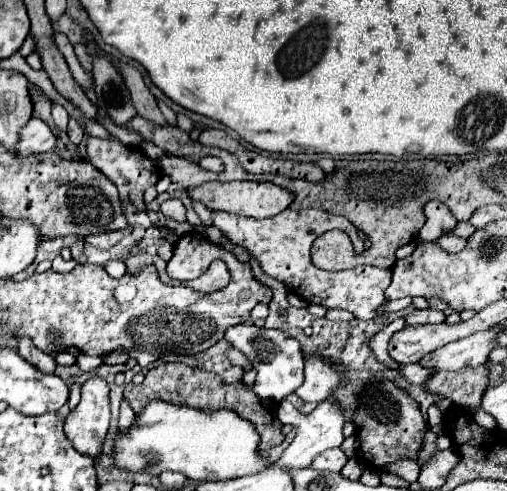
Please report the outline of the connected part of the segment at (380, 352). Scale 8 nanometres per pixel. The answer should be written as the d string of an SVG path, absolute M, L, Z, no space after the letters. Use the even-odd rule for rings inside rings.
M404 318L394 320L373 336L369 344L369 349L374 353L376 359L394 371L398 371L399 364L389 356L388 343L393 333L401 330L405 325Z

